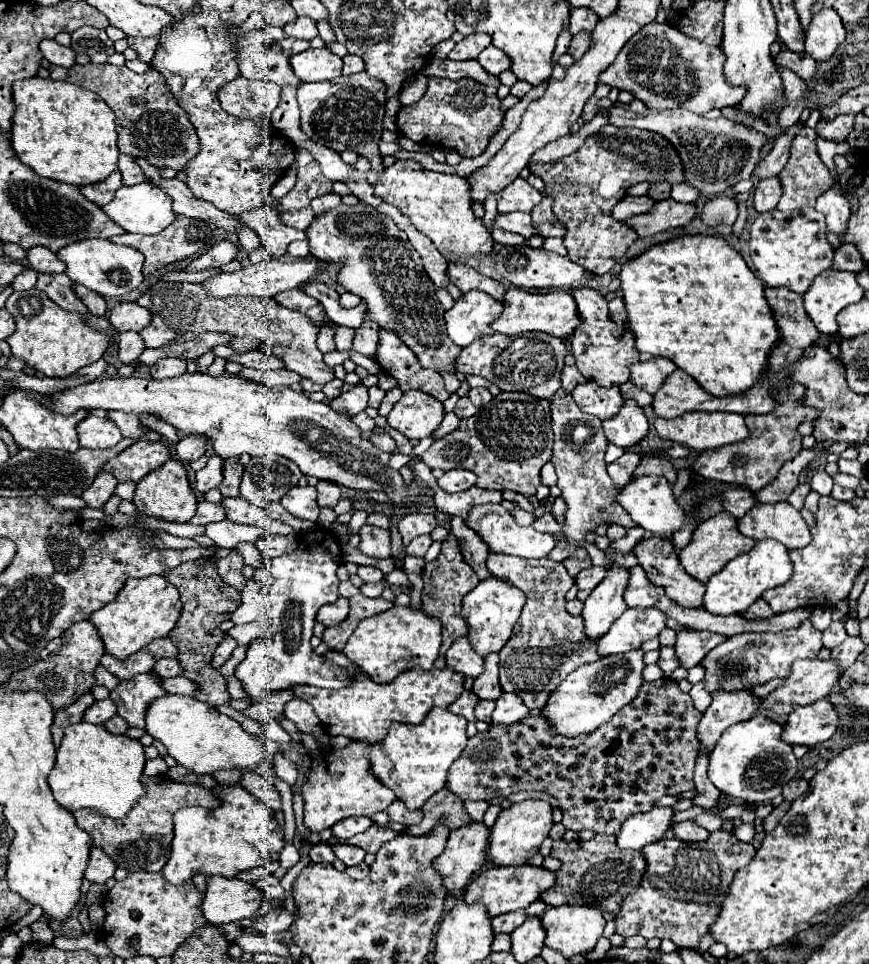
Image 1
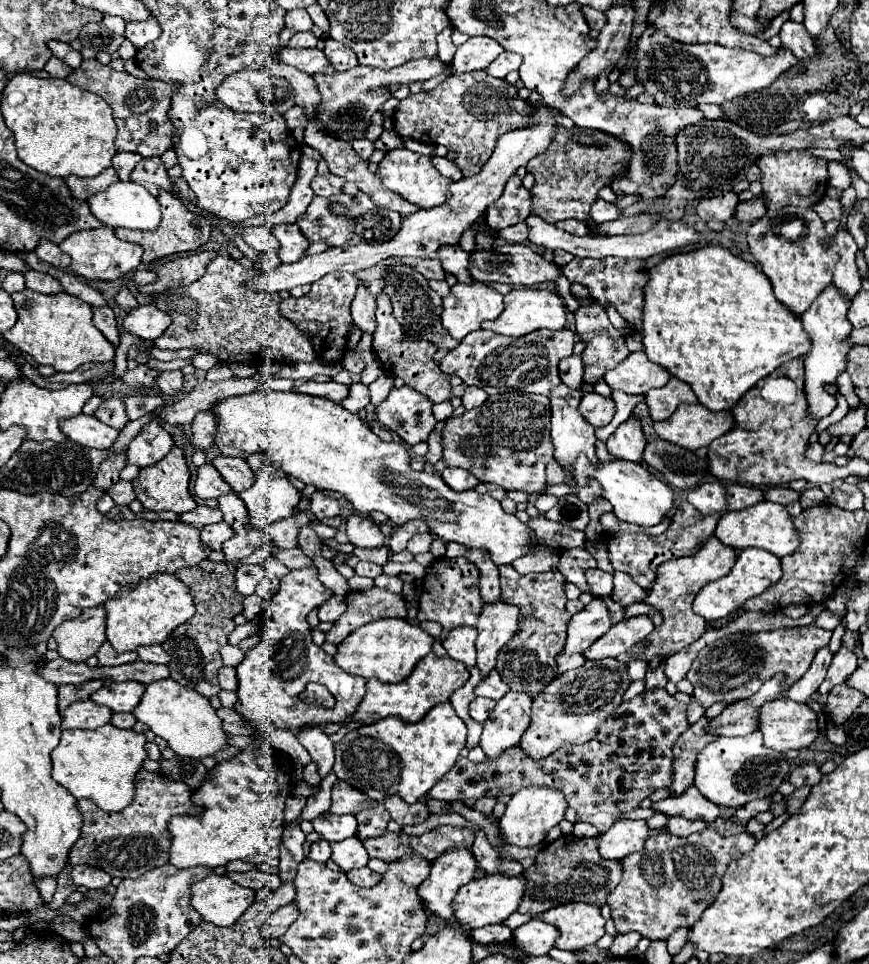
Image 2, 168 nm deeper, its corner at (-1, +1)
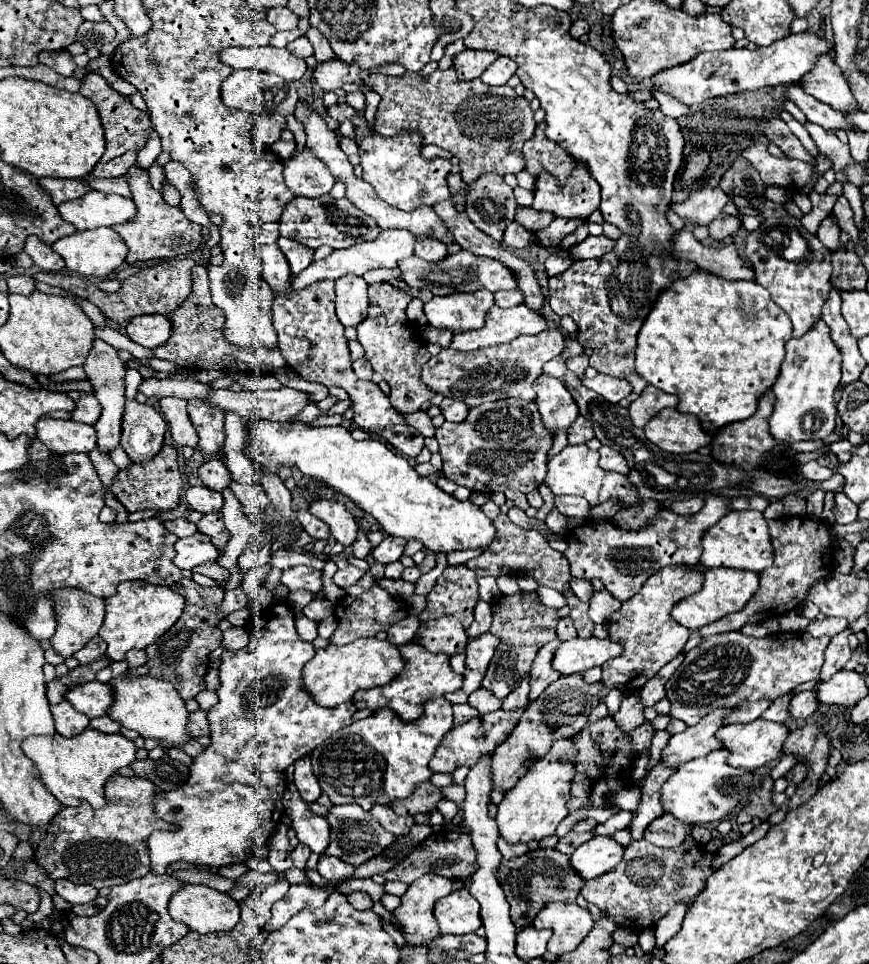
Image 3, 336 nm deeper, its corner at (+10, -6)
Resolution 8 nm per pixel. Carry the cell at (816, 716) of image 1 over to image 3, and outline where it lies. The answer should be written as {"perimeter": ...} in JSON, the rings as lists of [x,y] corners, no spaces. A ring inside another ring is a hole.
{"perimeter":[[[756,719],[752,723],[732,723],[732,725],[724,725],[716,731],[716,739],[722,741],[722,747],[730,753],[728,757],[728,765],[732,767],[740,767],[746,771],[754,771],[762,765],[774,763],[776,759],[780,759],[782,755],[782,743],[788,737],[788,729],[782,723],[772,723],[772,721],[764,721],[764,719]]]}

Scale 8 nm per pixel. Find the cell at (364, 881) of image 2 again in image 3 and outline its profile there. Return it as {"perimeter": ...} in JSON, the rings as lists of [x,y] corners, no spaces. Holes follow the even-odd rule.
{"perimeter":[[[350,893],[350,895],[348,895],[348,901],[350,901],[352,907],[358,909],[358,911],[372,909],[372,905],[374,905],[374,901],[370,899],[368,893]]]}

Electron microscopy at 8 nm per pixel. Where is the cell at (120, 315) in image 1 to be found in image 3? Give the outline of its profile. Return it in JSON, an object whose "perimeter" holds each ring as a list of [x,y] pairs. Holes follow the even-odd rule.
{"perimeter":[[[140,315],[126,327],[128,337],[148,349],[164,345],[172,333],[172,323],[164,315]]]}

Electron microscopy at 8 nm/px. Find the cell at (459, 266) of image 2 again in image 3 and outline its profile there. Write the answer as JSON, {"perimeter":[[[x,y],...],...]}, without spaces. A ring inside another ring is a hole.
{"perimeter":[[[418,237],[416,239],[416,245],[414,245],[414,255],[426,259],[426,261],[440,261],[444,259],[448,253],[446,253],[446,245],[440,243],[440,241],[434,241],[430,237]]]}

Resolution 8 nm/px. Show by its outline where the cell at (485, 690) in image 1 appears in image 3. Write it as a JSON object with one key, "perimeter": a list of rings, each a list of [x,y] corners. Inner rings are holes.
{"perimeter":[[[476,689],[470,699],[468,699],[468,705],[478,709],[478,713],[492,713],[492,711],[498,711],[502,707],[502,701],[496,699],[492,695],[492,691],[488,689]]]}

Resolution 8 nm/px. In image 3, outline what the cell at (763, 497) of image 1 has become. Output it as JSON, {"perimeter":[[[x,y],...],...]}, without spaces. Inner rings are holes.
{"perimeter":[[[708,497],[700,513],[694,517],[660,511],[646,523],[644,529],[638,531],[624,531],[610,521],[586,521],[574,529],[568,529],[564,535],[564,541],[568,543],[564,557],[570,561],[570,573],[572,577],[580,579],[598,577],[612,597],[618,601],[628,601],[640,591],[644,581],[658,571],[658,567],[698,565],[702,553],[702,535],[720,517],[724,517],[724,513],[730,511],[728,503],[730,501],[724,497]]]}

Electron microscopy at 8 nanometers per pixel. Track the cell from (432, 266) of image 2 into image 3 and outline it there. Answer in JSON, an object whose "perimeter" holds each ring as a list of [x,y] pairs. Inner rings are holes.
{"perimeter":[[[374,269],[362,275],[366,283],[388,282],[388,279],[400,279],[400,271],[398,269]]]}

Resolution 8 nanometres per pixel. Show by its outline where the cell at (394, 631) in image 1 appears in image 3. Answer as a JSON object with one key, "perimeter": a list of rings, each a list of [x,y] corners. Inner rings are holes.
{"perimeter":[[[374,637],[356,639],[348,645],[328,645],[326,649],[318,649],[314,659],[304,665],[302,673],[302,689],[312,697],[316,705],[322,707],[338,707],[354,697],[358,689],[372,689],[378,685],[386,685],[404,669],[404,661],[400,657],[398,647],[388,641],[378,641]]]}

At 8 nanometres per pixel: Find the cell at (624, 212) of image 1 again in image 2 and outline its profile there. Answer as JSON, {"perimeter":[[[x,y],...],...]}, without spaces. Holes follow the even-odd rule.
{"perimeter":[[[597,200],[593,210],[591,210],[591,220],[593,222],[607,222],[607,220],[617,220],[621,216],[621,210],[613,204],[613,202],[605,202],[605,200]]]}

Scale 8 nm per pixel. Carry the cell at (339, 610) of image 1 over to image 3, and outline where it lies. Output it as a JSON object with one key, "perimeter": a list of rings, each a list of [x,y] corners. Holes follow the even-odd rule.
{"perimeter":[[[312,599],[306,607],[304,607],[304,611],[302,611],[308,619],[312,619],[312,621],[322,621],[322,619],[326,619],[326,617],[330,617],[332,613],[334,613],[334,603],[330,603],[328,599]]]}

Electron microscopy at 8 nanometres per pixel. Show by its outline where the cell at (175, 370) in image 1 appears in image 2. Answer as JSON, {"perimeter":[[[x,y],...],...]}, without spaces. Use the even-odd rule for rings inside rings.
{"perimeter":[[[163,370],[163,372],[159,372],[155,384],[163,394],[173,396],[183,388],[183,374],[181,374],[181,370]]]}

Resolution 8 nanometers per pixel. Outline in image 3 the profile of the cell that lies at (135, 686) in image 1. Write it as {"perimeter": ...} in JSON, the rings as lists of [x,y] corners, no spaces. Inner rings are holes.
{"perimeter":[[[100,681],[80,683],[80,685],[74,685],[64,695],[64,699],[72,703],[72,707],[78,713],[84,713],[86,717],[94,719],[94,717],[106,715],[106,709],[112,703],[112,687]]]}

